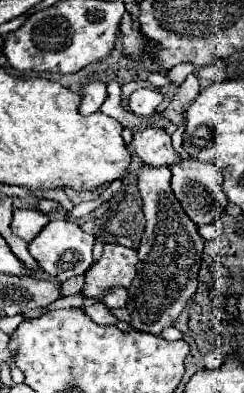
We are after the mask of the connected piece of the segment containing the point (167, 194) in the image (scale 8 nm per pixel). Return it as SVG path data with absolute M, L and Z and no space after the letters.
M144 165L140 169L138 189L140 189L140 195L142 195L142 201L144 201L146 229L142 233L142 241L140 241L140 247L138 247L138 257L140 257L138 271L140 273L134 277L134 283L128 287L130 303L128 303L126 309L132 313L130 325L134 329L144 331L144 333L152 333L152 335L160 335L166 327L172 327L176 323L178 315L182 313L182 309L186 307L186 303L190 301L190 297L196 291L196 281L198 281L198 271L200 271L206 239L198 233L192 219L184 213L184 209L176 201L172 189L170 189L170 169L168 167L148 167L148 165Z

